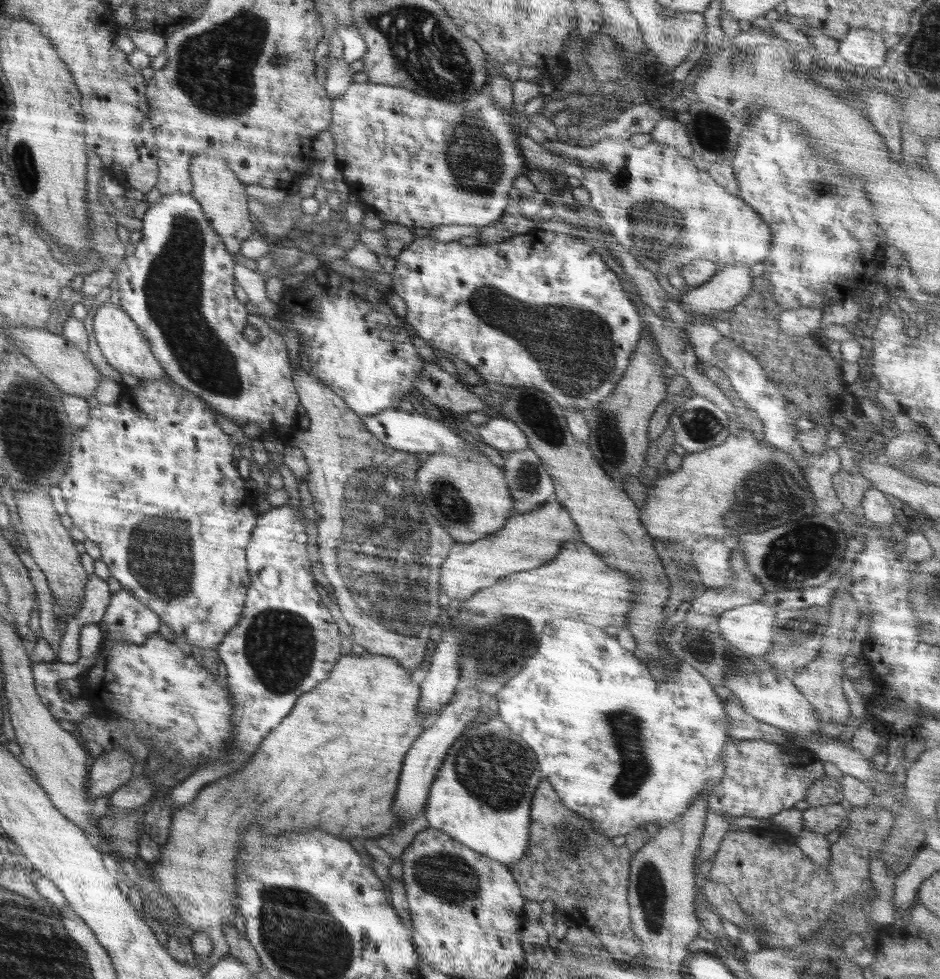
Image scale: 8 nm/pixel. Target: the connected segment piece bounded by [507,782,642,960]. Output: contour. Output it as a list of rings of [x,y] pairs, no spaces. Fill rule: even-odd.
[[[542,782],[534,794],[534,802],[530,806],[530,838],[528,850],[524,856],[508,865],[509,872],[518,883],[524,900],[544,902],[546,899],[554,901],[554,908],[562,910],[567,915],[579,913],[588,920],[591,929],[602,941],[601,943],[612,952],[618,960],[628,960],[641,955],[642,945],[631,929],[630,907],[628,904],[629,873],[633,855],[622,841],[613,841],[602,832],[598,832],[590,822],[580,816],[568,812],[562,806],[558,794],[552,790],[548,782]]]

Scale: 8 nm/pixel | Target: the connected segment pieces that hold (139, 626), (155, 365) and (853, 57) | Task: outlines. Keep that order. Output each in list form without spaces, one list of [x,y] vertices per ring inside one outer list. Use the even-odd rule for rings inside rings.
[[[121,589],[112,594],[98,631],[116,643],[144,644],[150,634],[158,632],[160,621],[152,610]]]
[[[106,302],[98,307],[92,320],[94,338],[108,361],[108,364],[121,374],[131,374],[144,380],[164,380],[168,382],[171,378],[164,372],[164,367],[160,365],[159,359],[151,351],[151,343],[143,335],[143,331],[128,316],[128,312],[119,305]]]
[[[867,28],[852,29],[839,40],[839,54],[847,60],[850,68],[861,65],[878,70],[879,66],[882,66],[886,60],[887,49],[880,33]]]

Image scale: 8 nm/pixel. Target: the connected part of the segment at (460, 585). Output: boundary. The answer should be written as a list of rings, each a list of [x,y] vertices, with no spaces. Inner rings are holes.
[[[555,499],[532,512],[510,517],[501,530],[471,543],[455,542],[440,567],[440,590],[451,600],[469,600],[479,590],[493,586],[509,574],[548,564],[564,543],[581,538],[567,510]]]

